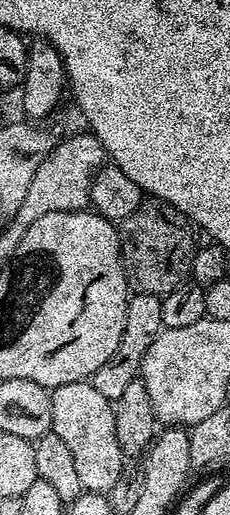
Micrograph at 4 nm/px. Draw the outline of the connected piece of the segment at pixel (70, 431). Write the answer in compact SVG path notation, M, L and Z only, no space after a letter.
M81 380L60 386L50 393L52 402L52 431L68 446L76 462L80 482L87 492L109 493L124 467L124 457L116 439L115 416L108 401L93 386Z

